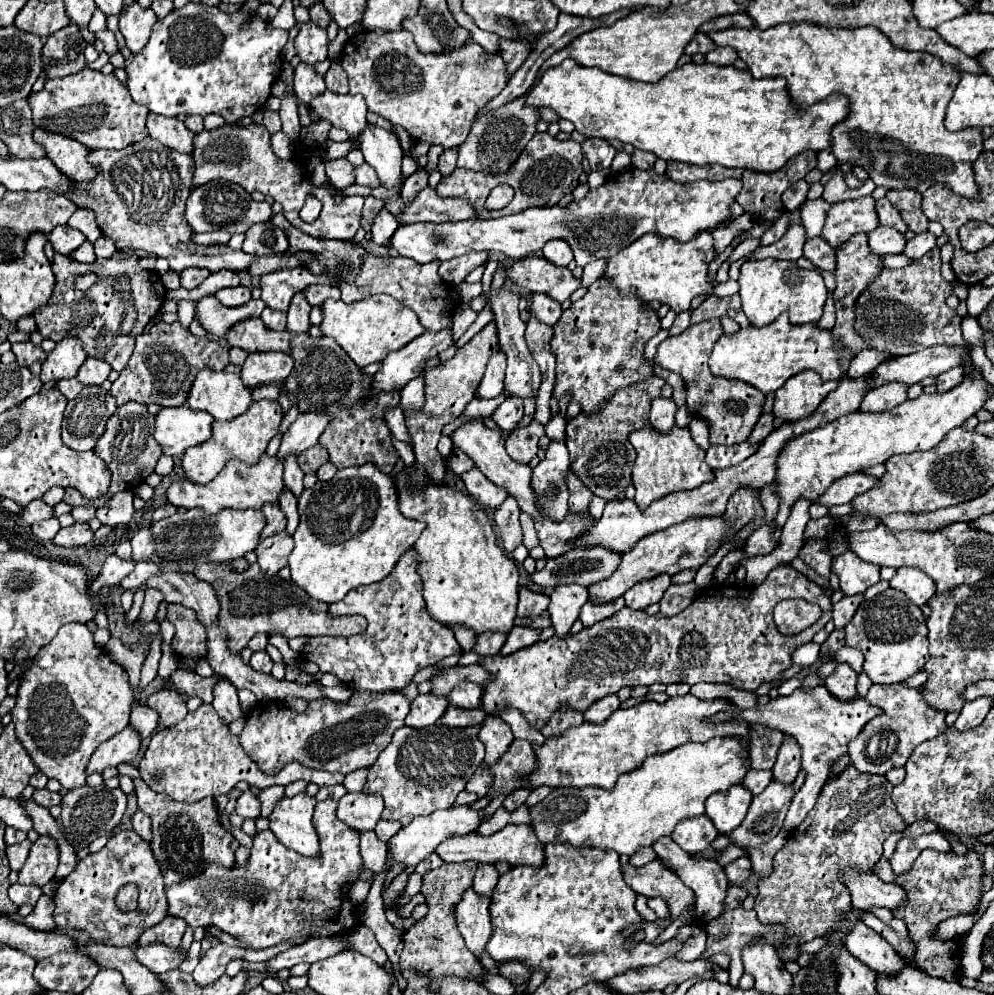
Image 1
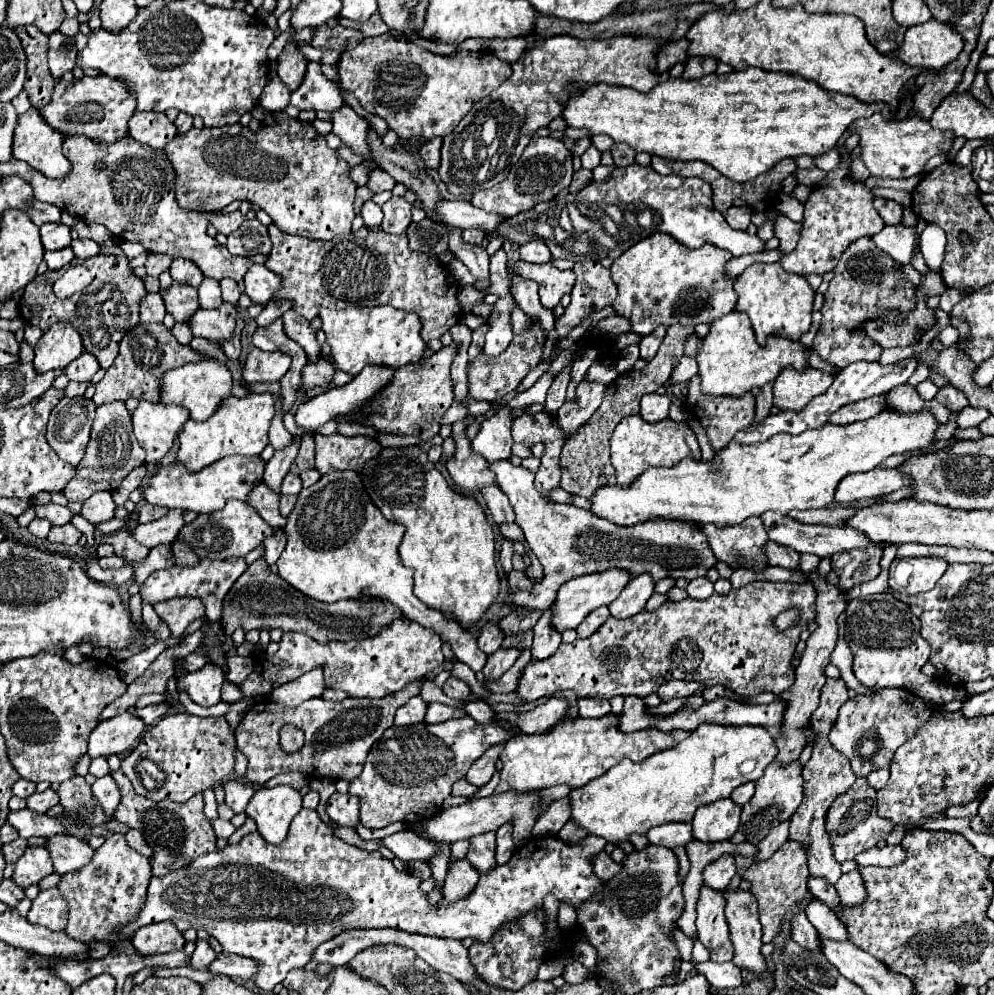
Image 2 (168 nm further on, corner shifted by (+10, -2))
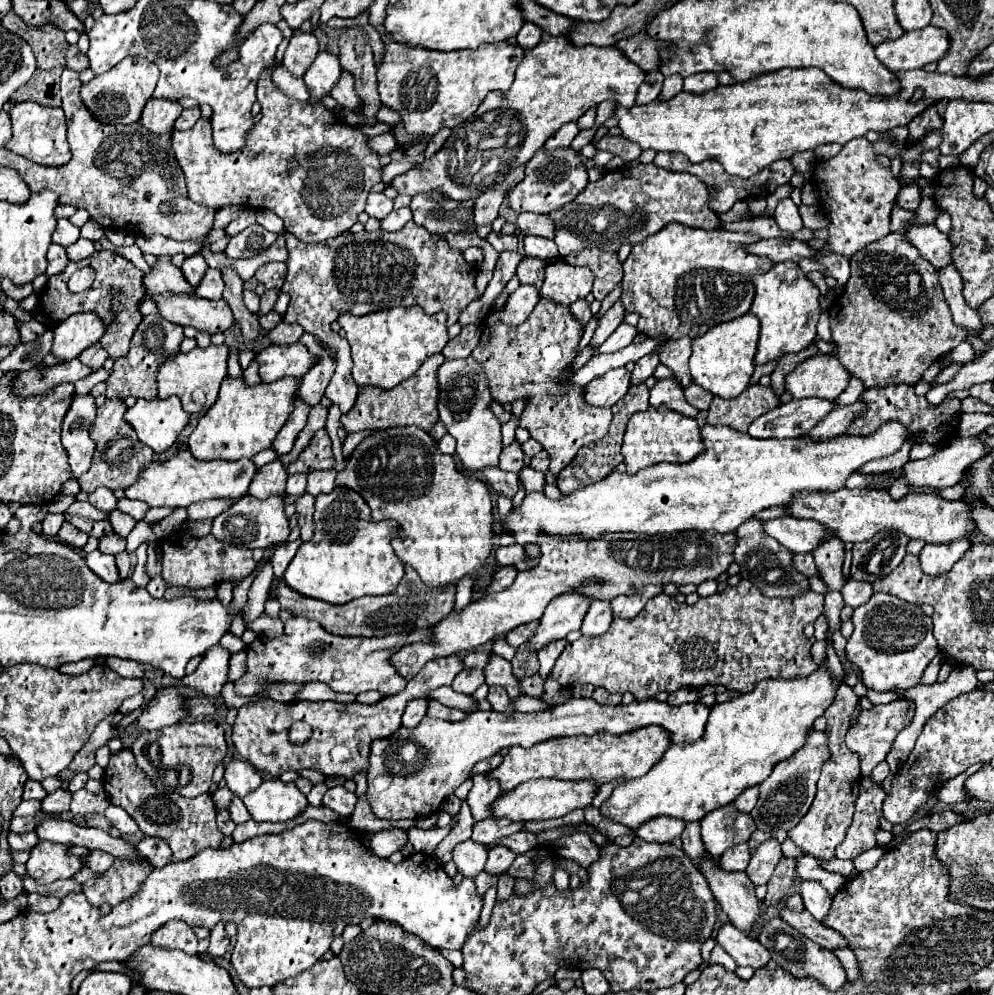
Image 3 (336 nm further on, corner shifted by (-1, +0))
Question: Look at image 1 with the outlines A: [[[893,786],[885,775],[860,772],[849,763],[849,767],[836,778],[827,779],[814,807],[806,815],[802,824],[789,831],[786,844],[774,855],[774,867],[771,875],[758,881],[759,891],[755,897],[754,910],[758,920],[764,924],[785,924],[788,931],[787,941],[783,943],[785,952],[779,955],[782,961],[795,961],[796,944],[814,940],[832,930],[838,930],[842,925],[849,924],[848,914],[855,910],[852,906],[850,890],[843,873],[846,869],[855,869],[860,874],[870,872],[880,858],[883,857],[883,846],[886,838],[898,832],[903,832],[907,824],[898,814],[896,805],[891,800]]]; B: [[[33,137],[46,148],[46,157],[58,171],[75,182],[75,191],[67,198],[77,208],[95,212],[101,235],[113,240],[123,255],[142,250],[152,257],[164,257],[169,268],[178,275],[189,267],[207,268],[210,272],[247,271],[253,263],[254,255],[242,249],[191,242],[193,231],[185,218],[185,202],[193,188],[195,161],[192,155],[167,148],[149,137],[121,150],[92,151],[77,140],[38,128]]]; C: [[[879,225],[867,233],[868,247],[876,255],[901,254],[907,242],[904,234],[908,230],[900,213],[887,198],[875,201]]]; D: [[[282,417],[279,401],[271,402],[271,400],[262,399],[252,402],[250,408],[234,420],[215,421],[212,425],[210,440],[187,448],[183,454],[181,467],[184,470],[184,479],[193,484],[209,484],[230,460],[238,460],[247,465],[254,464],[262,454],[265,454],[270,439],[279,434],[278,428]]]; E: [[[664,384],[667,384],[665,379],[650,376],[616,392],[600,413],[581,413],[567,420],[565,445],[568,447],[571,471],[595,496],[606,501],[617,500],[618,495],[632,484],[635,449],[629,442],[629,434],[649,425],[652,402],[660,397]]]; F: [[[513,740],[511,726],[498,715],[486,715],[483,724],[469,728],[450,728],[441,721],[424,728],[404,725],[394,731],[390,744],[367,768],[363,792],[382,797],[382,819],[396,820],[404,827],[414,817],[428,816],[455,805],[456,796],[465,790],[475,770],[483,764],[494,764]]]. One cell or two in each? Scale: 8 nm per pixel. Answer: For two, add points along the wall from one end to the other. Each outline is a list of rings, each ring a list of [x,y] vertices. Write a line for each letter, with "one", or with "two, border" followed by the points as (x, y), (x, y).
A: one
B: two, border (91, 151), (86, 158), (97, 170), (97, 173), (90, 181), (77, 181), (75, 183)
C: two, border (879, 225), (888, 225), (903, 234)
D: one
E: one
F: two, border (481, 725), (477, 737), (484, 746), (484, 763)

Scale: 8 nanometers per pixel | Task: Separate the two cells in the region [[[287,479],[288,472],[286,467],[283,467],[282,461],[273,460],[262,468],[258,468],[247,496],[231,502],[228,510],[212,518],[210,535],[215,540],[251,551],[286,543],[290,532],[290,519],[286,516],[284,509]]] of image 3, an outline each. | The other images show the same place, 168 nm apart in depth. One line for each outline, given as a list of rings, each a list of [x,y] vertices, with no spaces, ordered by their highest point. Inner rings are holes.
[[[273,460],[258,468],[248,493],[258,500],[266,500],[273,496],[285,497],[287,479],[288,472],[282,461]]]
[[[248,493],[243,499],[231,502],[225,512],[212,518],[210,535],[215,540],[226,542],[240,549],[266,549],[271,545],[281,545],[289,538],[290,519],[285,514],[284,497],[273,496],[266,500],[258,500]]]

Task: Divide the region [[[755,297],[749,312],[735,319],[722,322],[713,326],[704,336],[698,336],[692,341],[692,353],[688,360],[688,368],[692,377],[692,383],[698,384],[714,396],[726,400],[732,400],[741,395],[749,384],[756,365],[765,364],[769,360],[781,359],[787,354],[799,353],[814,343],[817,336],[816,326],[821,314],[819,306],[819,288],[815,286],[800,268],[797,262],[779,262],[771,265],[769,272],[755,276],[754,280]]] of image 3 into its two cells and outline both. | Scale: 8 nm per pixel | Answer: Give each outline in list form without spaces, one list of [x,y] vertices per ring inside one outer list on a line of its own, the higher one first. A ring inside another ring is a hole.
[[[779,262],[771,265],[769,272],[755,276],[755,297],[750,312],[760,322],[760,337],[755,353],[756,365],[781,359],[787,354],[799,353],[814,343],[816,326],[821,314],[819,288],[815,286],[797,262]]]
[[[749,311],[743,316],[713,326],[704,336],[694,338],[691,357],[688,360],[692,383],[723,399],[737,398],[751,384],[759,337],[760,322],[757,316]]]

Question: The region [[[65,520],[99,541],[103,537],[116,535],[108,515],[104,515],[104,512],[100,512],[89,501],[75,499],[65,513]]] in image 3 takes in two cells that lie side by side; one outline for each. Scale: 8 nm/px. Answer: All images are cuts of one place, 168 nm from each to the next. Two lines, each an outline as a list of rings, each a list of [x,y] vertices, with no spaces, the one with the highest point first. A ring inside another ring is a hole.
[[[79,500],[73,501],[69,506],[69,509],[65,513],[71,517],[78,517],[88,520],[106,520],[108,515],[104,515],[104,512],[100,512],[89,501],[82,502]]]
[[[65,514],[66,522],[71,522],[79,530],[86,532],[88,536],[93,536],[97,540],[101,540],[103,537],[116,535],[115,529],[111,522],[106,520],[88,520],[78,517],[71,517]]]

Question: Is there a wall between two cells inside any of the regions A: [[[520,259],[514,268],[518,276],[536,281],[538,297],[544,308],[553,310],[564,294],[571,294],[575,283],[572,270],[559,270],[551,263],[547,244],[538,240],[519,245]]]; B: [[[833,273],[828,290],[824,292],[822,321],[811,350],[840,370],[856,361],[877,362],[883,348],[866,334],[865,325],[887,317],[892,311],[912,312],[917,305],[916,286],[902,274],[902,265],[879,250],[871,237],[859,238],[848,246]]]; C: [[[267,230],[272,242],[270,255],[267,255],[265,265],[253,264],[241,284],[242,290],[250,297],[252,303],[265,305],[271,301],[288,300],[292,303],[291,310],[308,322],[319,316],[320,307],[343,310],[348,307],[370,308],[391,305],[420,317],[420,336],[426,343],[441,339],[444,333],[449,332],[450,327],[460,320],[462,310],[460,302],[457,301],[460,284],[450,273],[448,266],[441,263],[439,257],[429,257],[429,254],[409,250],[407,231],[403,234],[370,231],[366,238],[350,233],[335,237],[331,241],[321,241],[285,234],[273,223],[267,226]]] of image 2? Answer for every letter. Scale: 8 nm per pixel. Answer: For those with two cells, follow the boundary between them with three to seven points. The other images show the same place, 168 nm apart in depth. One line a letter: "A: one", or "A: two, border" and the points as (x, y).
A: two, border (519, 260), (532, 263), (550, 262)
B: one
C: two, border (265, 264), (280, 278), (279, 287), (271, 298), (272, 300)

